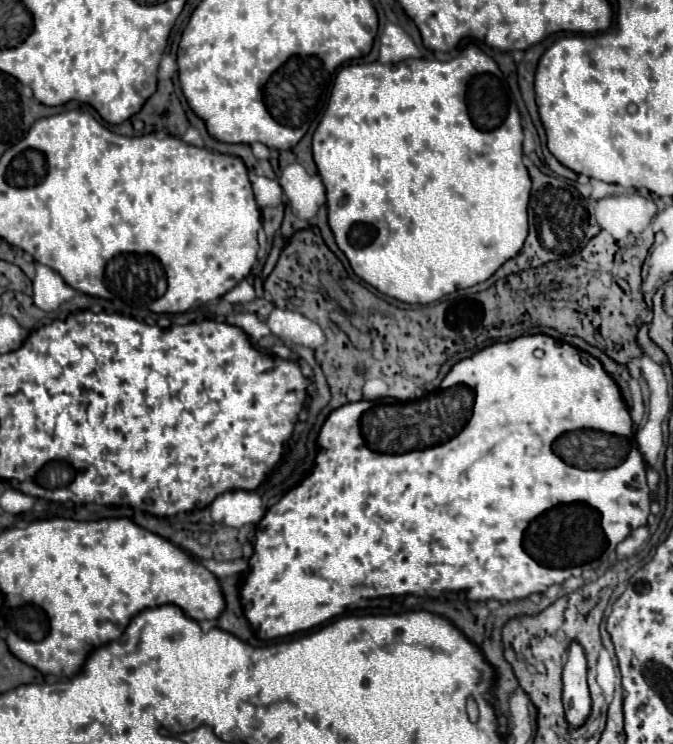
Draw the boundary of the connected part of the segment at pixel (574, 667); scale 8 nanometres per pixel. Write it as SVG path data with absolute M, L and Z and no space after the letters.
M578 642L568 648L568 658L564 664L564 710L566 720L572 726L584 724L590 714L590 694L586 684L586 656Z

